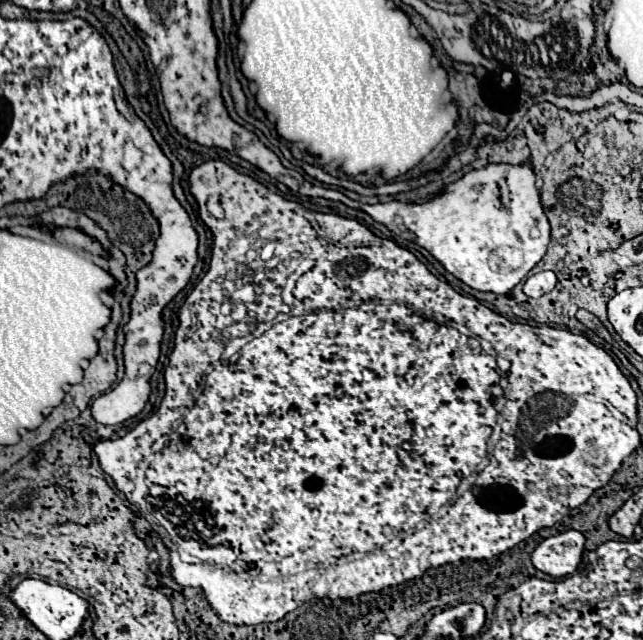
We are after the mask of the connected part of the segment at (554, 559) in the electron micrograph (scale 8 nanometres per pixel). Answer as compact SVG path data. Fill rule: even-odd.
M569 529L565 533L541 541L539 547L533 551L531 561L539 571L551 577L565 577L571 575L581 563L583 545L585 545L583 533Z

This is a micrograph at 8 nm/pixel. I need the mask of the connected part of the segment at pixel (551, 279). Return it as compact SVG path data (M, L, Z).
M541 271L541 273L531 275L531 277L525 281L523 291L525 291L525 295L529 295L529 297L541 297L541 295L549 293L553 287L555 287L555 273L553 273L553 271Z

